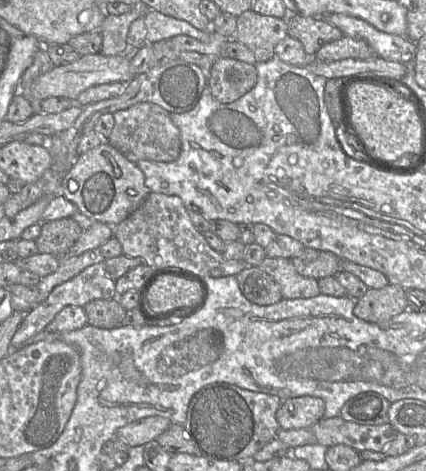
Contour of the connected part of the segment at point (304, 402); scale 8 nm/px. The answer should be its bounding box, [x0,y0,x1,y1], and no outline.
[276,396,325,429]

